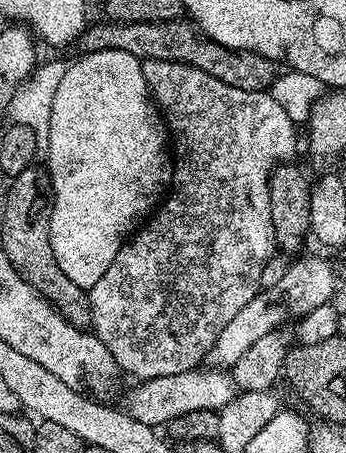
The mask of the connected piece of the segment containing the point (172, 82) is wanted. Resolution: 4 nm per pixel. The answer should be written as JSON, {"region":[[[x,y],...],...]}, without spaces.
{"region":[[[165,59],[144,60],[143,74],[151,89],[152,98],[161,110],[161,116],[169,130],[170,140],[173,142],[173,168],[169,192],[162,204],[158,206],[154,216],[138,230],[140,233],[136,232],[124,243],[121,251],[117,251],[117,259],[109,263],[109,271],[105,271],[101,279],[97,279],[95,286],[89,290],[89,296],[91,298],[90,328],[95,336],[101,339],[101,343],[105,343],[109,355],[113,355],[116,366],[120,370],[124,369],[129,376],[139,381],[148,381],[157,379],[161,375],[177,375],[181,371],[200,368],[207,361],[207,352],[213,347],[217,335],[221,335],[221,327],[225,327],[225,323],[229,323],[229,319],[233,319],[233,315],[237,315],[237,311],[241,311],[241,307],[245,307],[245,303],[249,303],[249,299],[253,299],[256,293],[260,292],[262,272],[277,249],[269,207],[271,173],[276,165],[290,162],[294,158],[291,156],[299,145],[299,137],[295,134],[296,122],[291,121],[285,109],[271,97],[270,92],[242,90],[240,87],[233,87],[229,83],[222,82],[220,78],[206,74],[205,71],[193,65]]]}

